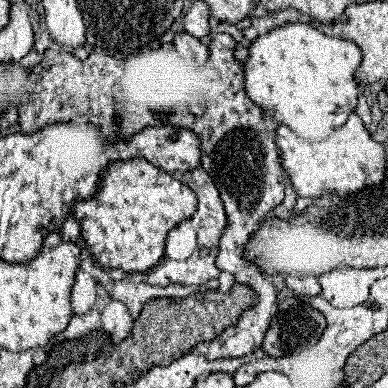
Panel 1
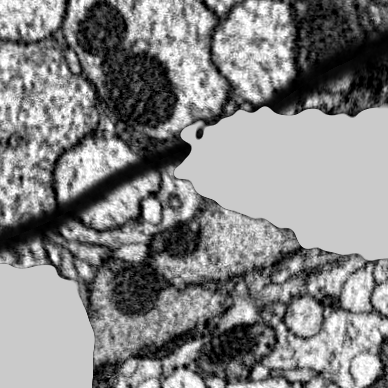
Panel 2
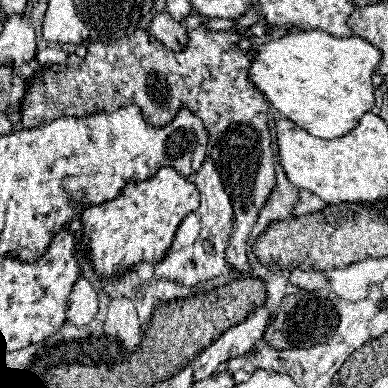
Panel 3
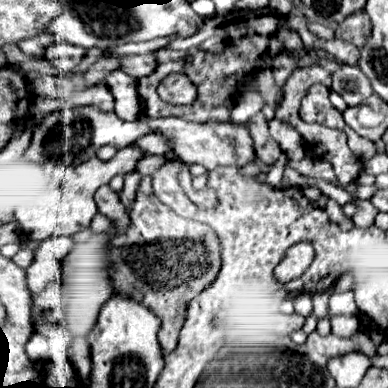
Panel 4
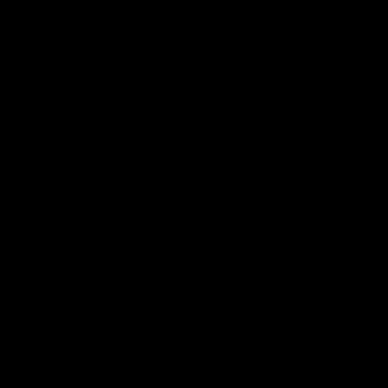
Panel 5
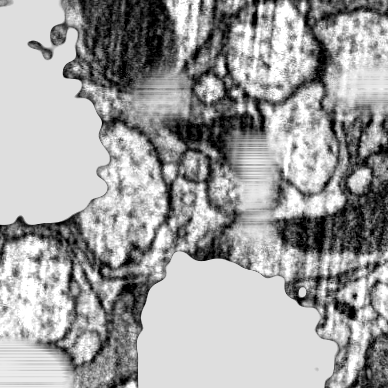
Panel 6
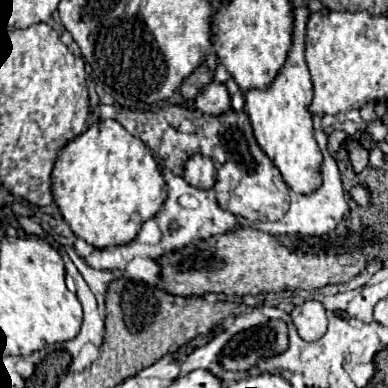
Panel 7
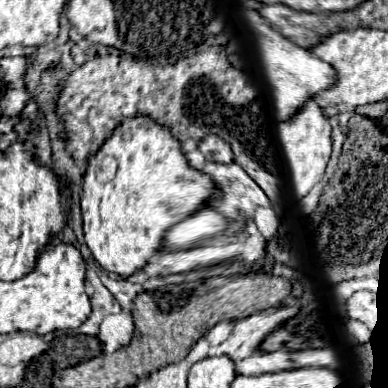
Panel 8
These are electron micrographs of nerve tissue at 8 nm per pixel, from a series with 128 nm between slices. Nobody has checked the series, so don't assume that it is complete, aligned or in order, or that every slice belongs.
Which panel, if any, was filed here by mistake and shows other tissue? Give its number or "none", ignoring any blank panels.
4

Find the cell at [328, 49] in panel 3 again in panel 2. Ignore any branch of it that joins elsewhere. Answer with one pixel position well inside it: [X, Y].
[255, 44]

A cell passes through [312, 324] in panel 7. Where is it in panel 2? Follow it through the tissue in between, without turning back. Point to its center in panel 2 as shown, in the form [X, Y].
[304, 316]

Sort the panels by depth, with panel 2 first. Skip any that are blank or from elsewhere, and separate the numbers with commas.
2, 7, 6, 8, 1, 3

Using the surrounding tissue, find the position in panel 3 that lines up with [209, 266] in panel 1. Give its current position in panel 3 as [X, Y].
[205, 263]

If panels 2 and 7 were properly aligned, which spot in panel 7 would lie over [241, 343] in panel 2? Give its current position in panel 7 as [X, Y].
[251, 342]

